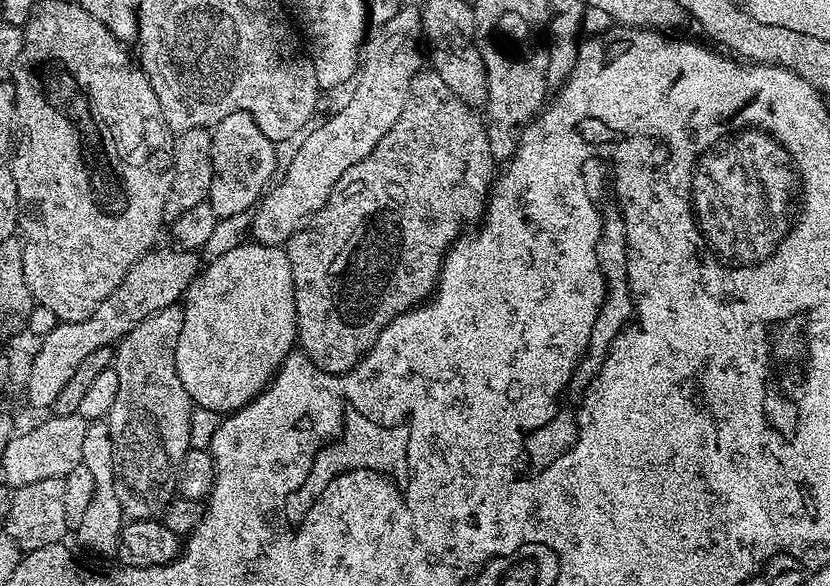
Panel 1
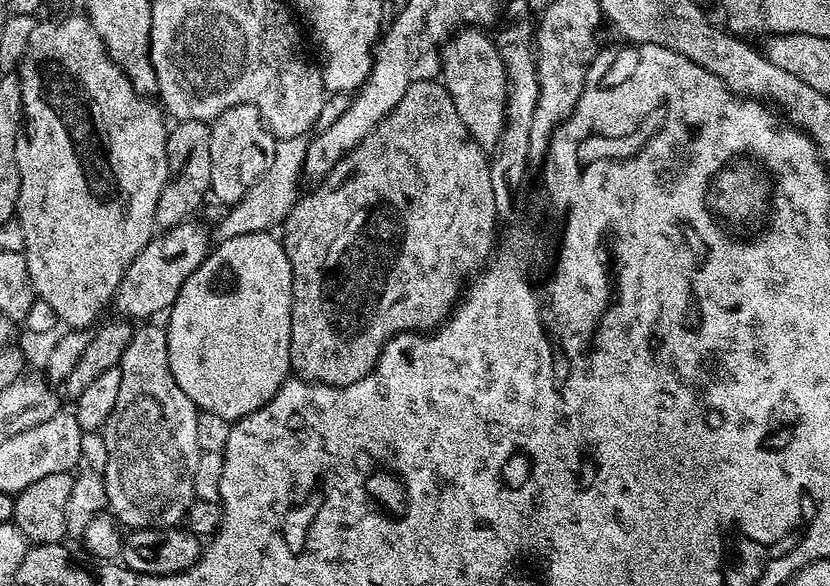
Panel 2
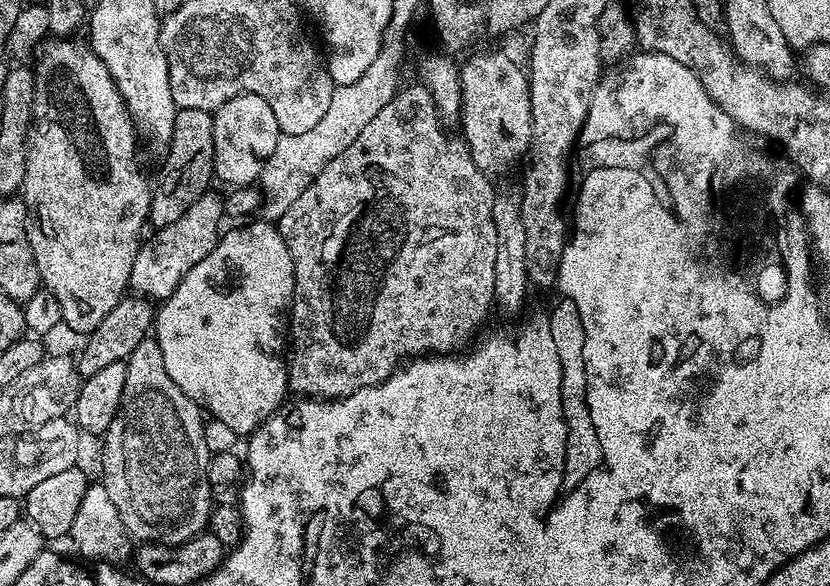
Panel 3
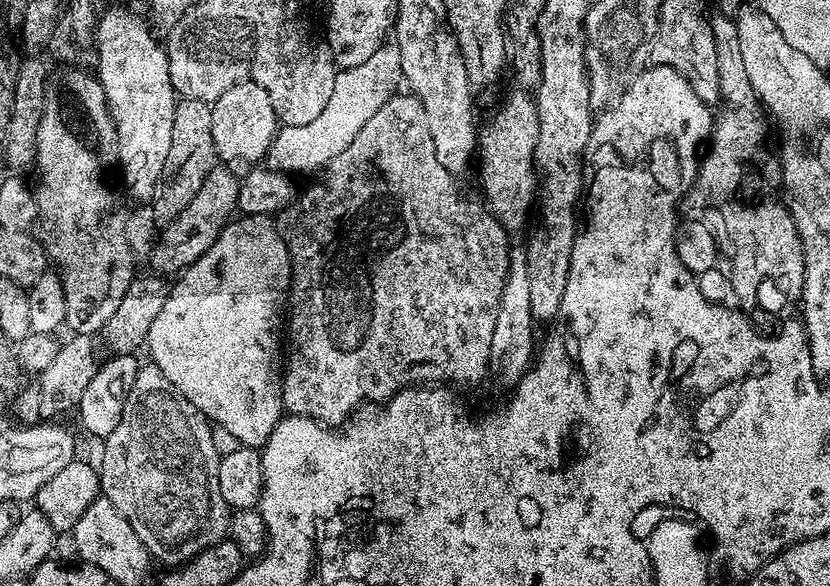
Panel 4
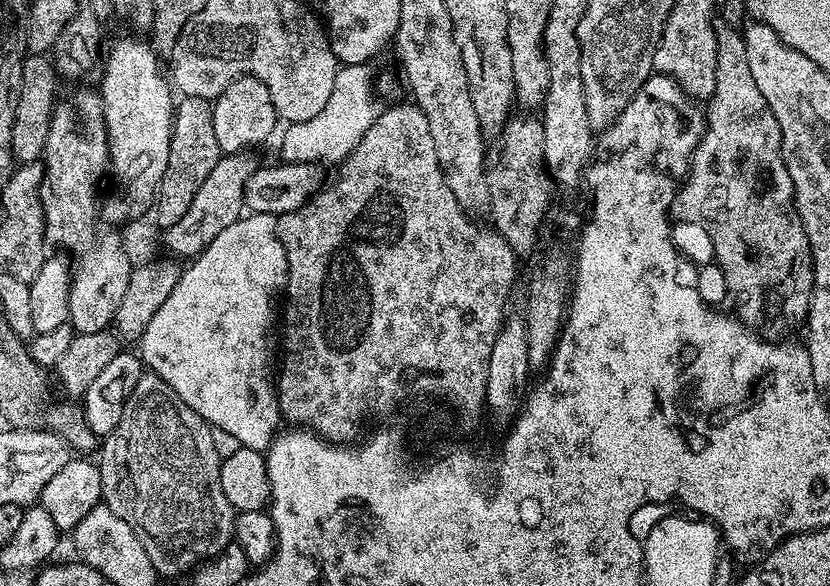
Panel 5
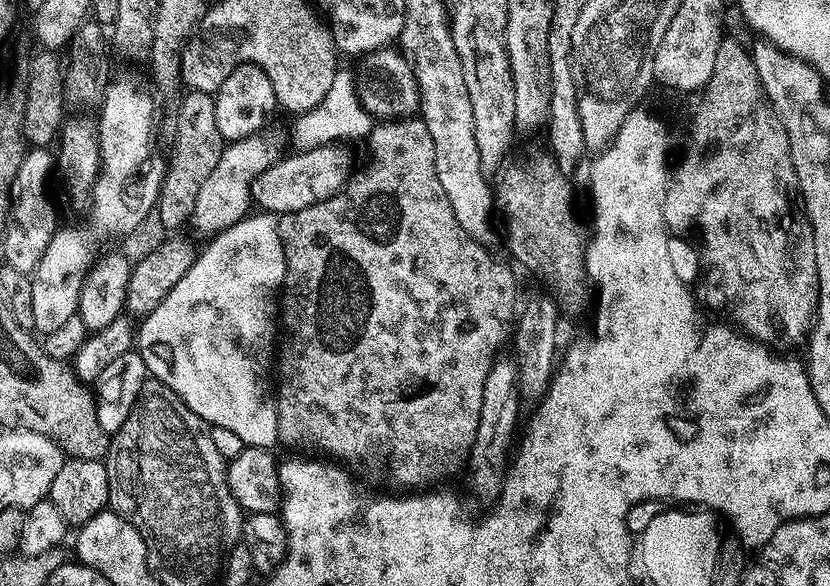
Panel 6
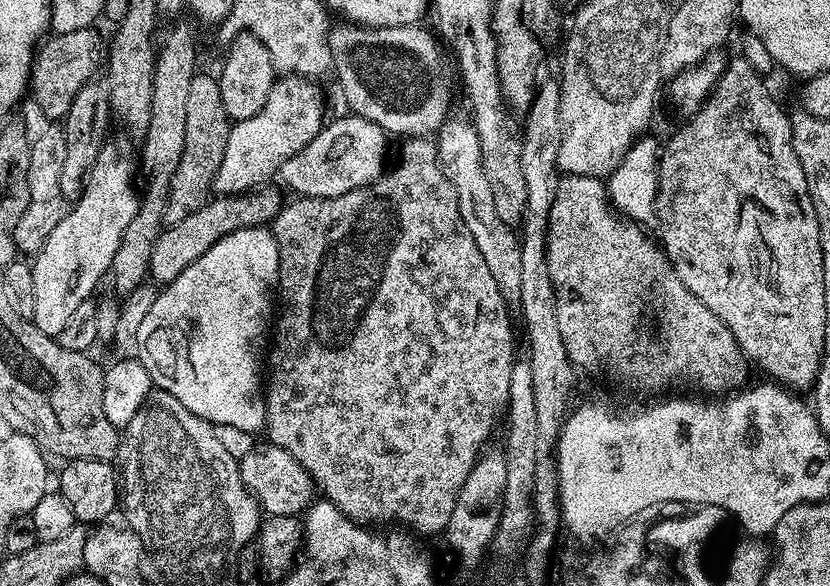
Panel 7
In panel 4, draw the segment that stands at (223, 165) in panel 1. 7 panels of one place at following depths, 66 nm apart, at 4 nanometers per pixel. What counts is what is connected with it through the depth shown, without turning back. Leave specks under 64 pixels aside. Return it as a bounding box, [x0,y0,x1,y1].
[211,81,280,166]

